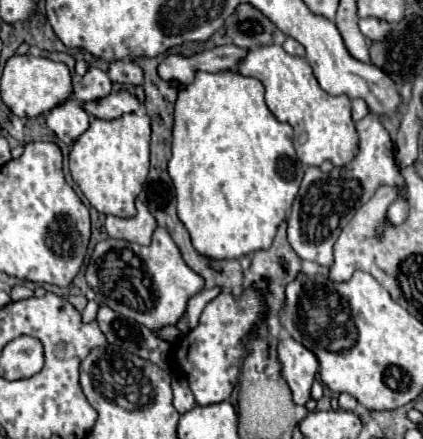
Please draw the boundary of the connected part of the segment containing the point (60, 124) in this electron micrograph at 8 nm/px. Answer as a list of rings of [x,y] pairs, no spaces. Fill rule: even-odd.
[[[70,99],[64,105],[54,107],[46,115],[46,123],[62,143],[72,145],[90,127],[90,117],[86,115],[86,111],[82,111],[80,105]]]

